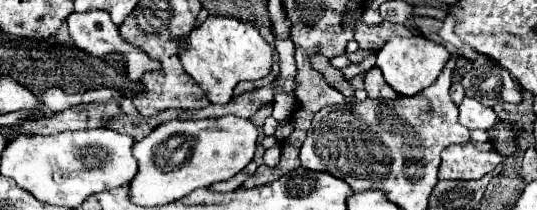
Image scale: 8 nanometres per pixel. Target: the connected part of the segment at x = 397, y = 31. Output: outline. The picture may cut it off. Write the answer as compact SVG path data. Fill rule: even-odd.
M357 19L357 23L355 23L355 41L359 43L361 49L379 51L385 45L385 41L389 41L395 35L409 37L411 31L405 25L393 25L387 21L383 21L383 25L379 25L379 27L367 27L361 19Z

